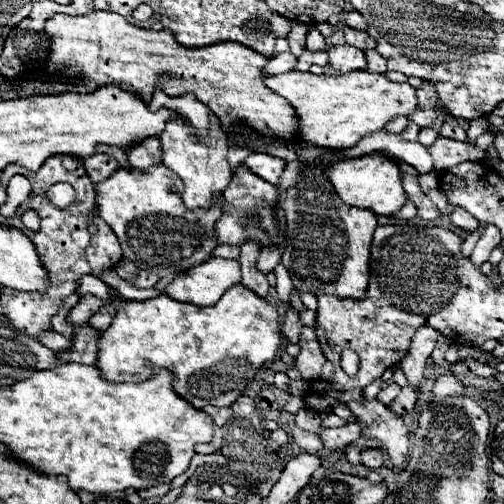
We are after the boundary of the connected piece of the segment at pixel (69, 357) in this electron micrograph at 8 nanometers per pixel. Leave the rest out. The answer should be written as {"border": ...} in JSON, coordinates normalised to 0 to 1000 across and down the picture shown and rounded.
{"border":[[[175,645],[159,649],[151,665],[143,669],[143,688],[135,696],[119,696],[115,708],[127,720],[163,720],[163,724],[187,724],[190,716],[190,677],[198,661],[187,653],[175,653]]]}

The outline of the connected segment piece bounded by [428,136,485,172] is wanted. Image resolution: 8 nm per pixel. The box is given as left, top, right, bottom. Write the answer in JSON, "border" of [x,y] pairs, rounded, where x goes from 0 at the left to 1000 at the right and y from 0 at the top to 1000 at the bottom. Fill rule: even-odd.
{"border":[[[873,270],[849,298],[869,341],[921,319],[952,319],[962,313],[962,302],[944,290]]]}

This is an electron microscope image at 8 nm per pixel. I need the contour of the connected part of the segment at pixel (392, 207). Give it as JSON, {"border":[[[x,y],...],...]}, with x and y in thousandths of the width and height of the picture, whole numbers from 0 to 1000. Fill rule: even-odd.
{"border":[[[726,304],[710,315],[675,315],[667,323],[655,323],[643,331],[643,347],[659,363],[671,391],[698,411],[734,415],[746,427],[778,427],[806,403],[806,383],[798,371],[798,339],[794,331],[754,308],[754,304]]]}

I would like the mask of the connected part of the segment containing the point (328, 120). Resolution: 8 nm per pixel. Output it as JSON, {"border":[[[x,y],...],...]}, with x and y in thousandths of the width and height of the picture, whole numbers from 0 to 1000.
{"border":[[[575,141],[532,149],[524,169],[563,192],[587,220],[587,280],[643,296],[687,296],[722,268],[754,260],[786,228],[810,228],[825,216],[825,177],[810,165],[782,165],[754,145],[694,141],[683,149],[619,149]]]}

